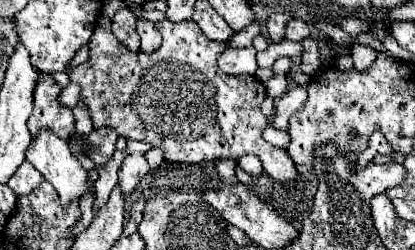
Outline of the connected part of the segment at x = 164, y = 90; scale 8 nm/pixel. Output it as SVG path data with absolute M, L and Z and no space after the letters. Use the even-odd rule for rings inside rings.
M99 18L93 38L89 40L89 60L77 68L71 68L69 76L73 82L81 86L81 96L89 108L93 128L111 126L123 138L143 140L151 146L163 148L165 160L169 162L217 162L225 158L237 160L243 154L255 154L263 170L275 178L277 182L289 182L297 178L297 170L293 160L285 154L285 150L267 144L261 136L263 128L267 126L267 118L261 112L261 102L265 100L267 92L265 86L255 76L229 76L219 70L217 56L227 48L225 42L213 42L203 36L199 26L193 20L183 22L169 22L161 20L155 24L159 34L163 36L161 48L147 56L141 52L127 50L113 34L111 34L111 20Z

